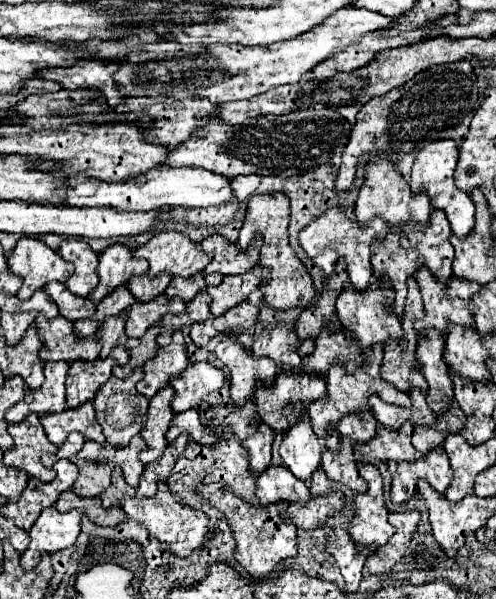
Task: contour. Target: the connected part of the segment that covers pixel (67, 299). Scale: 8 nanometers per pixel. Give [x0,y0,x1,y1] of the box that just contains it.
[44,283,96,321]

